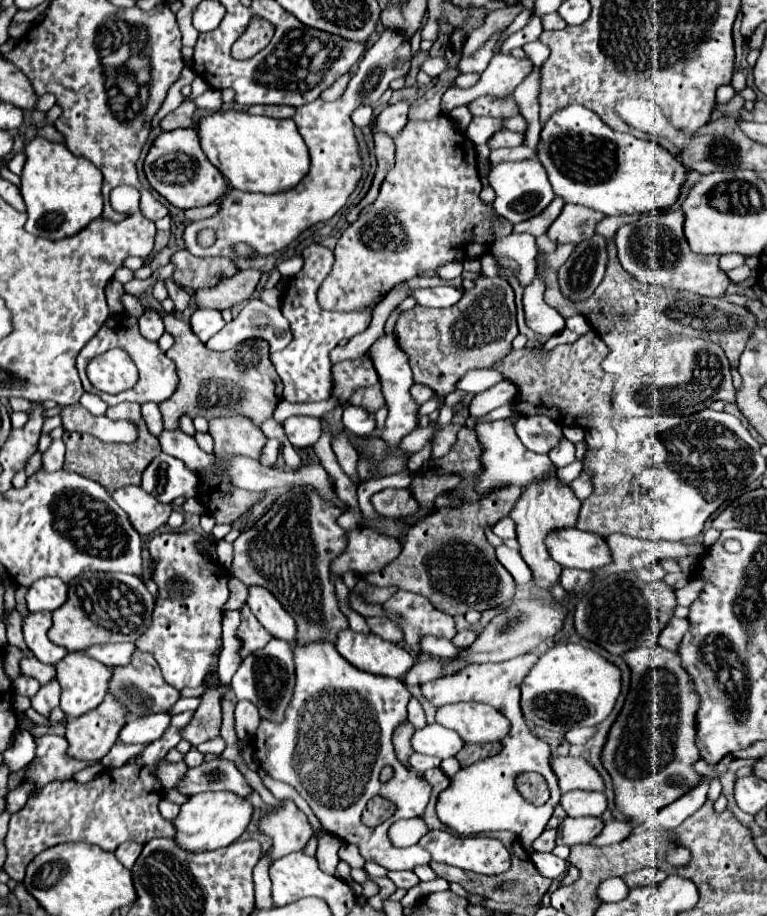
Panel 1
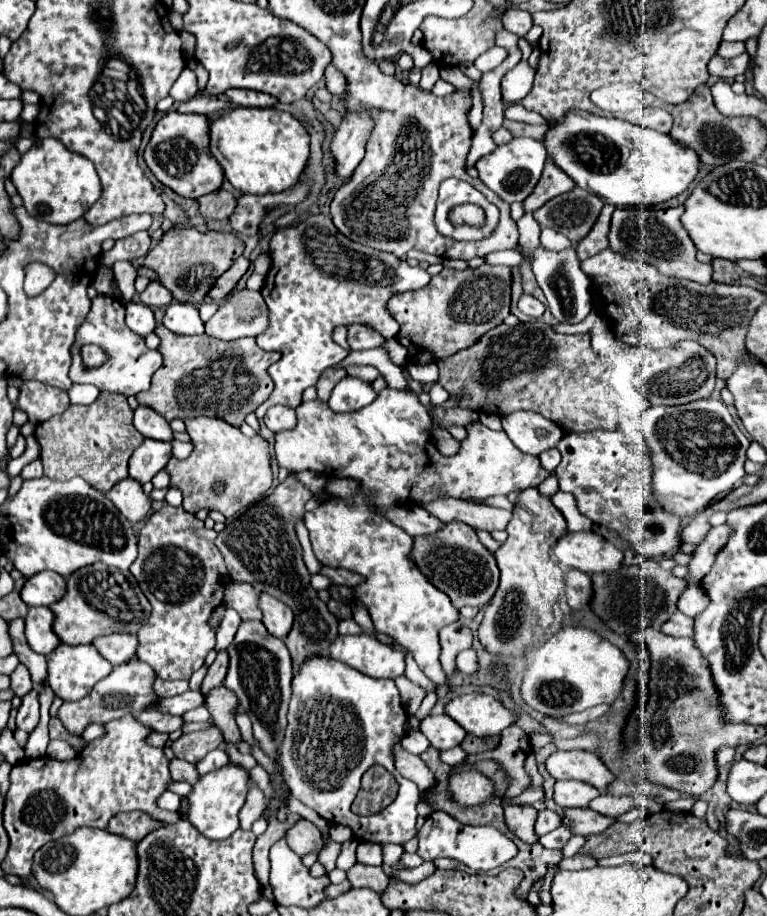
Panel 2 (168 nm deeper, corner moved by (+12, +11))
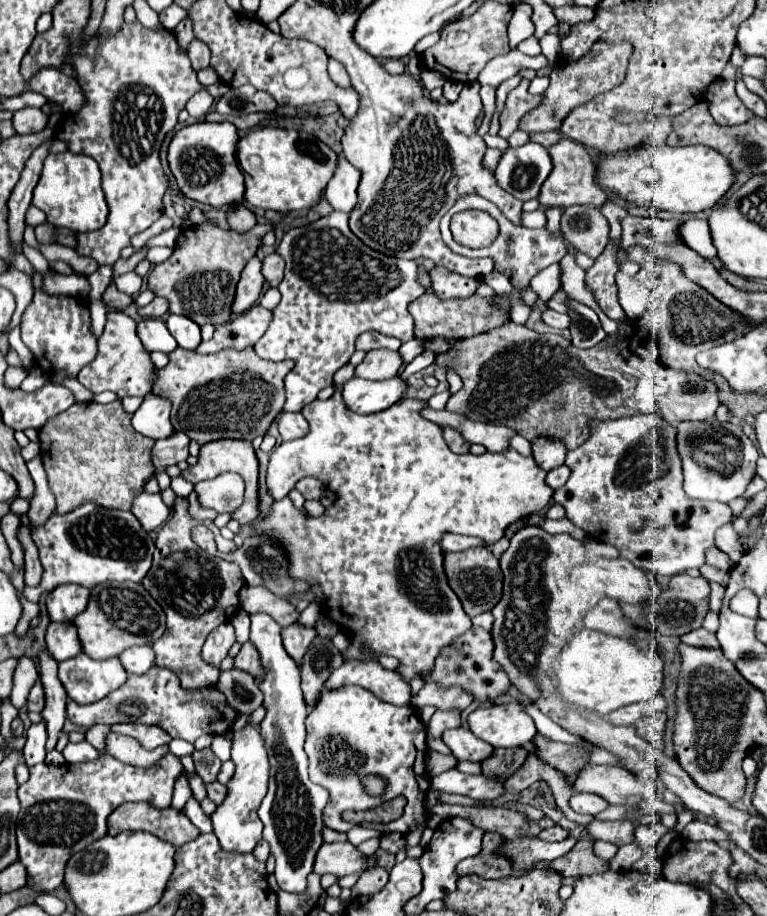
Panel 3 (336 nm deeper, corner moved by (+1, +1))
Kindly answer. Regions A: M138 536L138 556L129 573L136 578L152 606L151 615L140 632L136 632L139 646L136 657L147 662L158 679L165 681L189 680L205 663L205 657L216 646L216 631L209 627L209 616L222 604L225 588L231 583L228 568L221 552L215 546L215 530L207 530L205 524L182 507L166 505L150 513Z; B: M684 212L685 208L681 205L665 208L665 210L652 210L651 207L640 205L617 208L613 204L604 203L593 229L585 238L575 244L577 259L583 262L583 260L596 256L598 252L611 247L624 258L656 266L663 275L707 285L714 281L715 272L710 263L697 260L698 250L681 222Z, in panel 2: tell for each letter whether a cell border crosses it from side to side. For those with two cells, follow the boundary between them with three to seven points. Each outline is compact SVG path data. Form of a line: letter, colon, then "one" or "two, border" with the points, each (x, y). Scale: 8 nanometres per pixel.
A: one
B: two, border (616, 207), (612, 211), (607, 234), (610, 246)

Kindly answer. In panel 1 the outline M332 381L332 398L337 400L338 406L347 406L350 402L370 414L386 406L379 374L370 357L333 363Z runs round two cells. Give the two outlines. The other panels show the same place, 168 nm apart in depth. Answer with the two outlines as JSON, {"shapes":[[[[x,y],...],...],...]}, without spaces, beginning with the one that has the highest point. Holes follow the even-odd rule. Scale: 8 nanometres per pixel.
{"shapes":[[[[365,356],[333,363],[332,381],[332,398],[341,407],[347,406],[354,390],[380,385],[372,358]]],[[[376,385],[366,389],[354,390],[354,394],[350,398],[350,404],[365,409],[365,412],[374,414],[381,407],[386,406],[386,400],[384,400],[380,385]]]]}

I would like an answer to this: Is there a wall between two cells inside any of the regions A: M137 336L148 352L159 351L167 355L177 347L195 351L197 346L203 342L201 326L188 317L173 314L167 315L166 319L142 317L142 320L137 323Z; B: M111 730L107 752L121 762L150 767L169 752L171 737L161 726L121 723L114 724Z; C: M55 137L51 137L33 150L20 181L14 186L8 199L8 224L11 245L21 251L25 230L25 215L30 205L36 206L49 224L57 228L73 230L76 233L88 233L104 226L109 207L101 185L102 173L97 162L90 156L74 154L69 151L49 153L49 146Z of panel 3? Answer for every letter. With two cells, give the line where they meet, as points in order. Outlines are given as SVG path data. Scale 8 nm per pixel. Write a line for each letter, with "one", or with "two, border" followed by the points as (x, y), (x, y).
A: two, border (165, 319), (165, 326), (178, 346)
B: two, border (112, 732), (130, 735), (147, 749), (153, 749), (164, 744), (167, 745)
C: two, border (49, 153), (43, 159), (39, 177), (32, 191), (31, 204)

